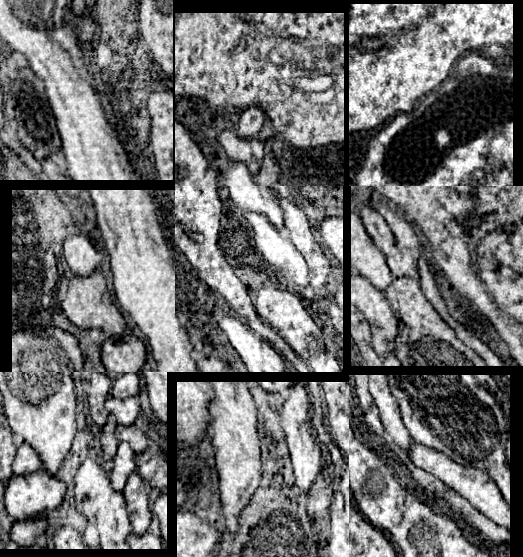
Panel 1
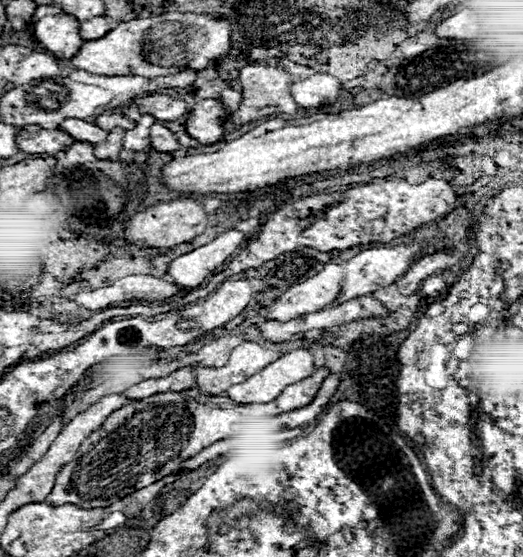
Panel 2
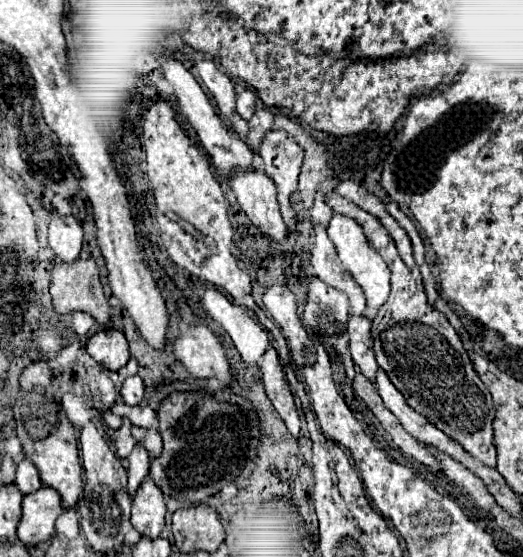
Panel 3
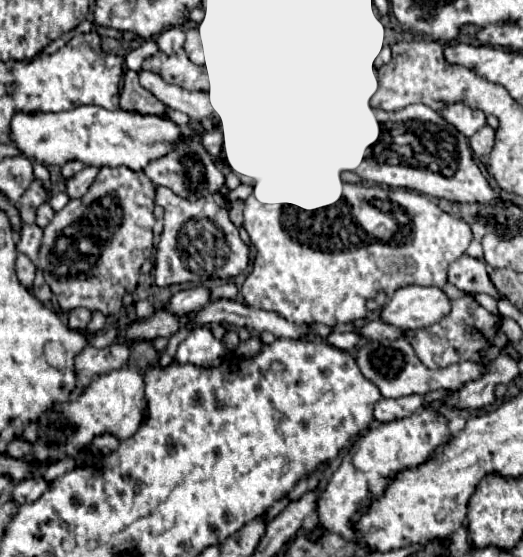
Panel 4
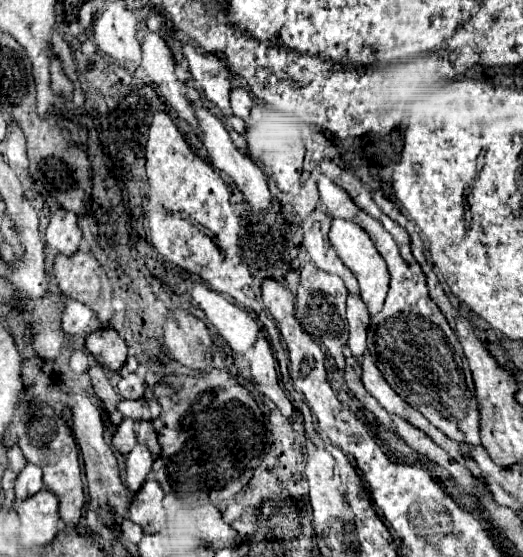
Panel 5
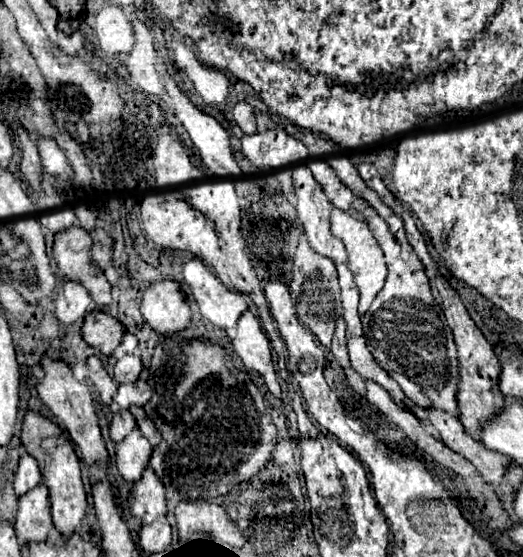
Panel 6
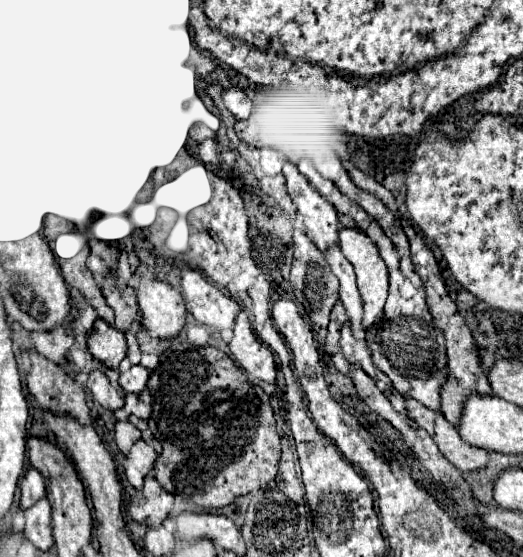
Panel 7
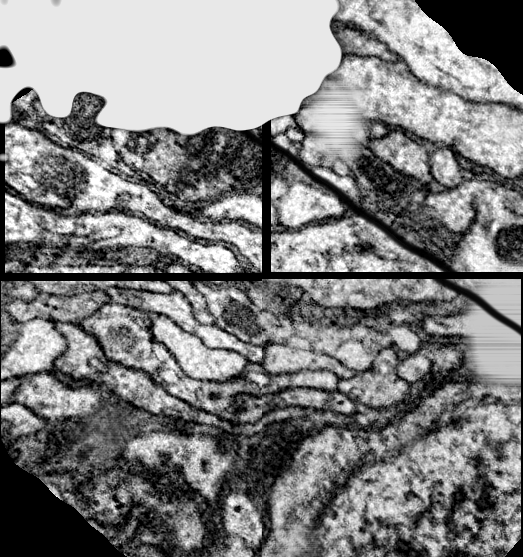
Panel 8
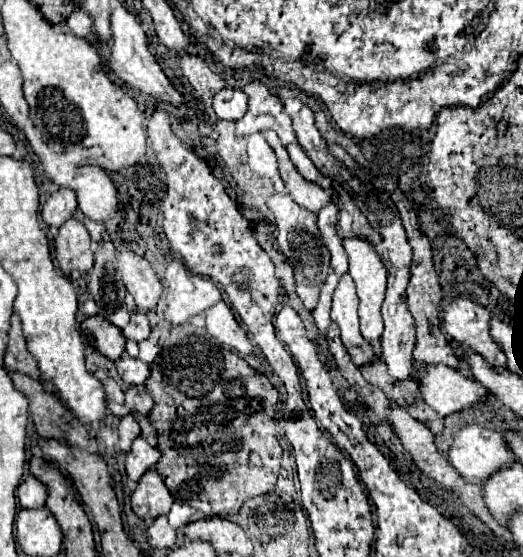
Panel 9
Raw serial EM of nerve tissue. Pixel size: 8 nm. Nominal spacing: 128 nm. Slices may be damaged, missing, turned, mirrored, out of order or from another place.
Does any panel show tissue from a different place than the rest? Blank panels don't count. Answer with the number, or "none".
4

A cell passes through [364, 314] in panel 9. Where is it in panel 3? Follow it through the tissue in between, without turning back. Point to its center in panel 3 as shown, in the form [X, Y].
[368, 268]

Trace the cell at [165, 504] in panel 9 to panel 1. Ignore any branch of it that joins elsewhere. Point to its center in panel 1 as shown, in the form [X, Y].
[140, 515]

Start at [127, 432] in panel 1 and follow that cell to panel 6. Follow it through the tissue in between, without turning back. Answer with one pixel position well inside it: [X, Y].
[144, 423]

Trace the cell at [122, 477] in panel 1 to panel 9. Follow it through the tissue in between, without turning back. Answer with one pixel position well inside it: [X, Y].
[142, 458]

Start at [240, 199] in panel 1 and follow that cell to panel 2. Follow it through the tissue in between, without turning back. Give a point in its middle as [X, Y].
[375, 268]

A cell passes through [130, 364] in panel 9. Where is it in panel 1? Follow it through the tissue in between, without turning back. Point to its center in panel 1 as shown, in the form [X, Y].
[128, 386]

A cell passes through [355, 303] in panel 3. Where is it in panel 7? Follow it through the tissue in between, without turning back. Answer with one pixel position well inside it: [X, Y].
[321, 219]

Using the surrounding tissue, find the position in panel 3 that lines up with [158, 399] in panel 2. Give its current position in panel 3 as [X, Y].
[393, 368]

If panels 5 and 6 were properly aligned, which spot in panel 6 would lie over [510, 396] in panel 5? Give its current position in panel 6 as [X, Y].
[506, 383]

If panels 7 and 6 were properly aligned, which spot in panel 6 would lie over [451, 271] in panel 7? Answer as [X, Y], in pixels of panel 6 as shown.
[446, 253]

